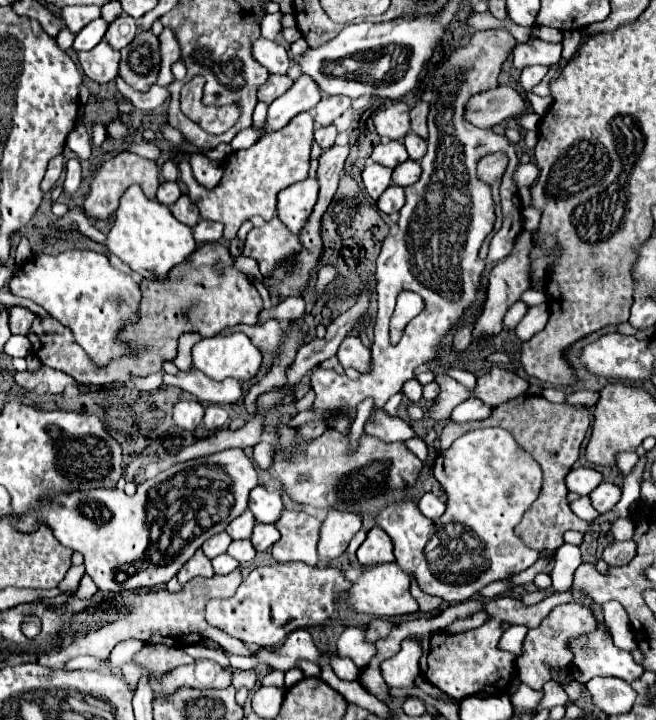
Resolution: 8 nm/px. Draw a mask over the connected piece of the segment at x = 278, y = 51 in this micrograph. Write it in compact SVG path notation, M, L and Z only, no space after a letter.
M262 36L252 42L252 56L272 74L282 74L290 68L290 58L286 54L286 48Z

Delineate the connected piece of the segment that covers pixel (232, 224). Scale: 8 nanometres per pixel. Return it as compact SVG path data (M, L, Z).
M302 112L294 120L290 120L286 128L272 132L270 136L262 136L258 144L246 150L230 154L228 164L224 168L224 178L214 190L206 190L194 180L188 160L182 160L178 166L182 172L182 180L190 190L190 200L194 200L194 204L198 206L200 216L204 220L222 222L224 238L232 240L236 238L236 232L244 220L252 216L262 216L264 220L270 220L276 210L276 194L288 188L290 184L308 178L312 140L314 140L314 120L308 112Z

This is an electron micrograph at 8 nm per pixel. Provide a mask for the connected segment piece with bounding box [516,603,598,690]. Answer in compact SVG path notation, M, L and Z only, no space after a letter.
M568 603L557 606L550 612L546 620L540 622L538 628L532 628L526 634L526 650L522 658L516 660L518 676L524 684L534 690L540 690L550 680L550 668L568 668L570 666L570 650L566 648L566 640L570 636L580 636L592 632L596 628L596 618L592 610L577 603Z

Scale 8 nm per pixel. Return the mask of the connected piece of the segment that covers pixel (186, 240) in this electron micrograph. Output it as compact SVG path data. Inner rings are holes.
M130 186L120 198L114 226L110 228L106 238L106 248L142 278L164 280L172 268L188 262L188 258L196 250L196 240L192 236L192 228L178 222L172 216L170 208L160 204L158 200L146 198L140 186Z

